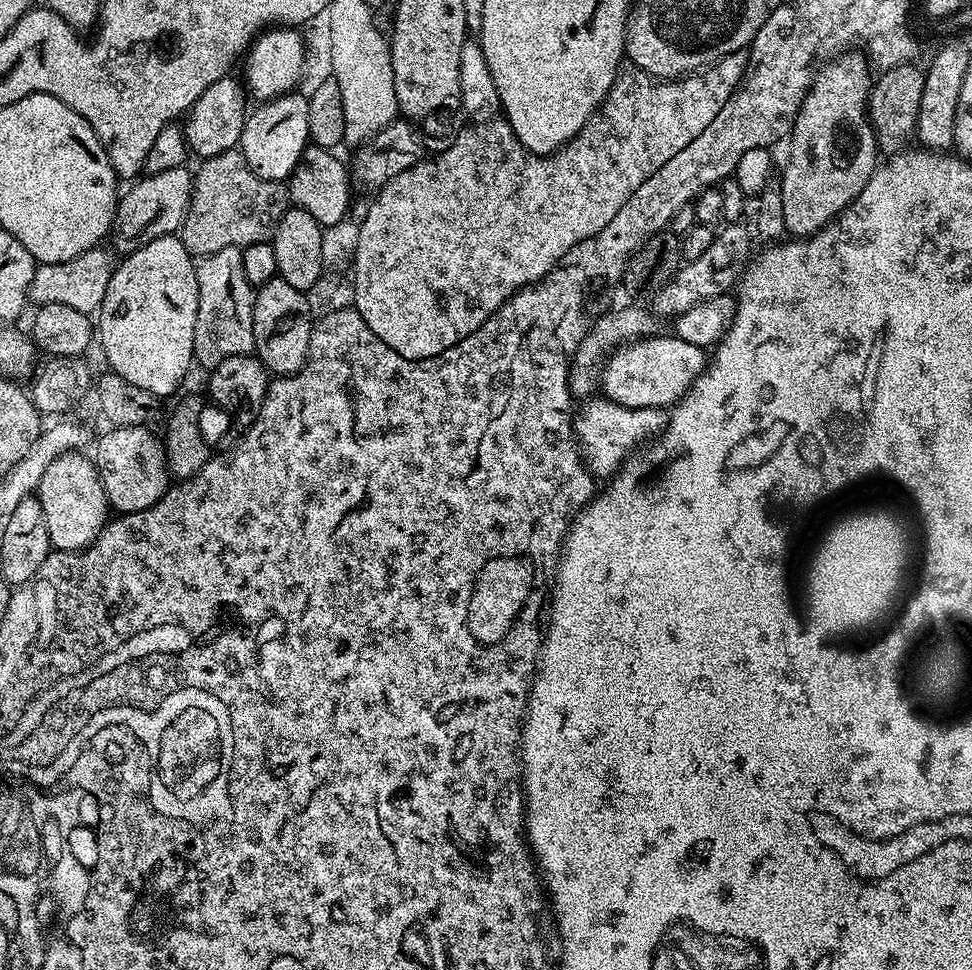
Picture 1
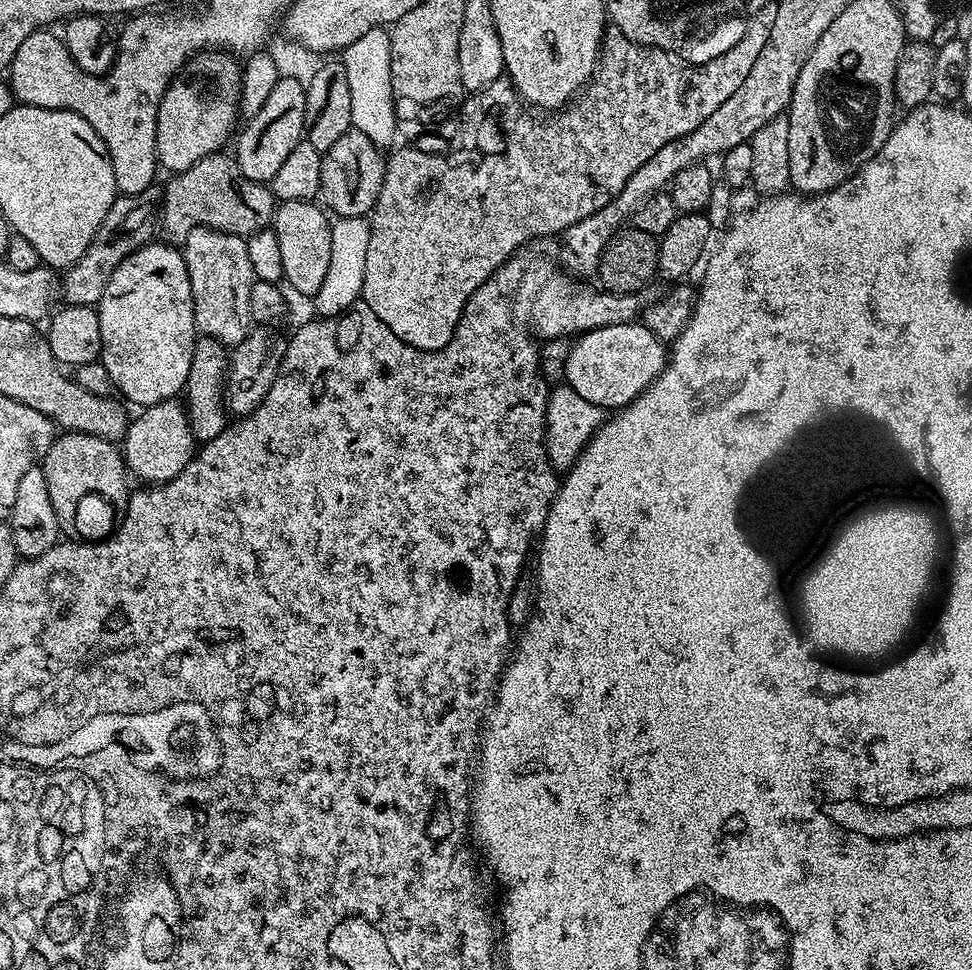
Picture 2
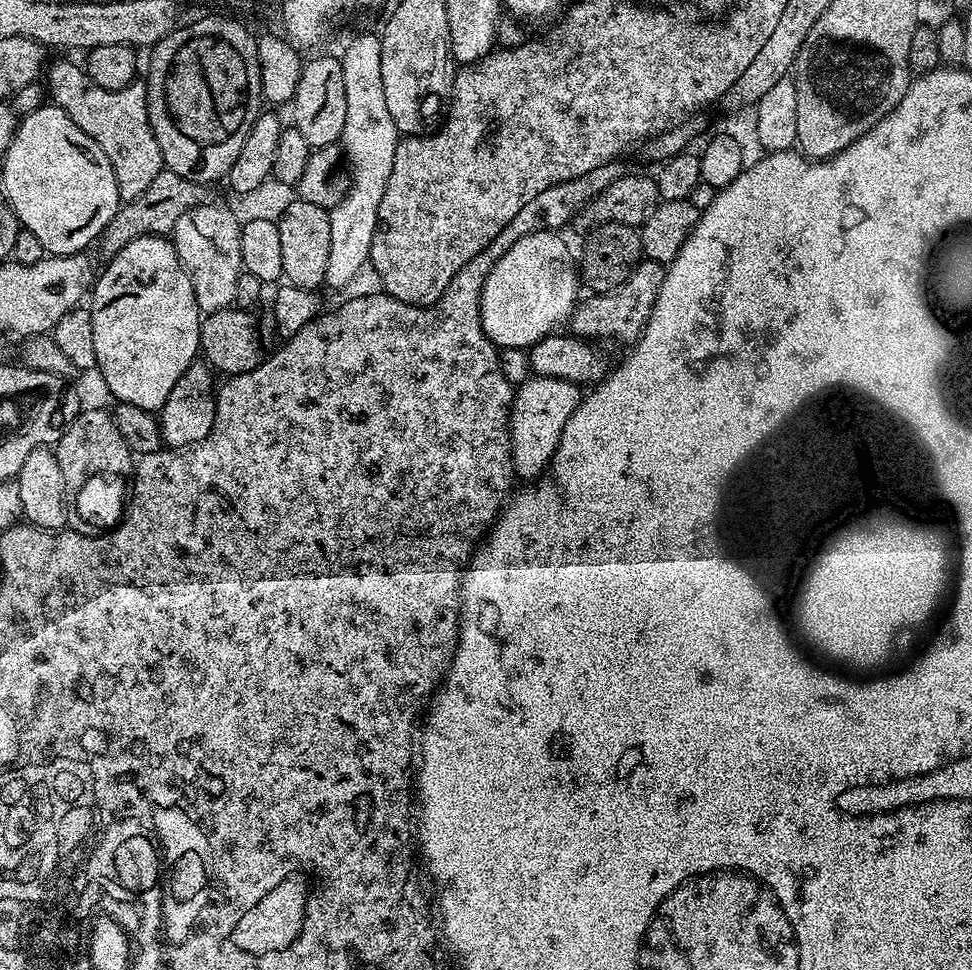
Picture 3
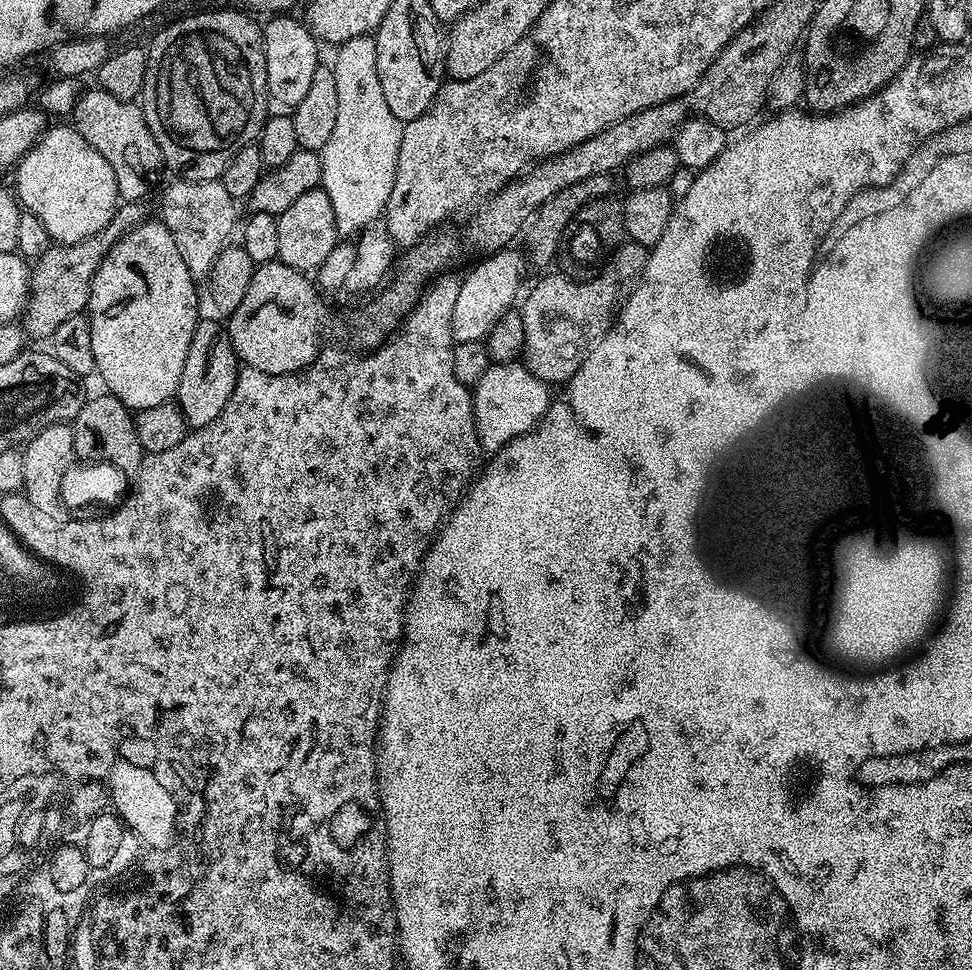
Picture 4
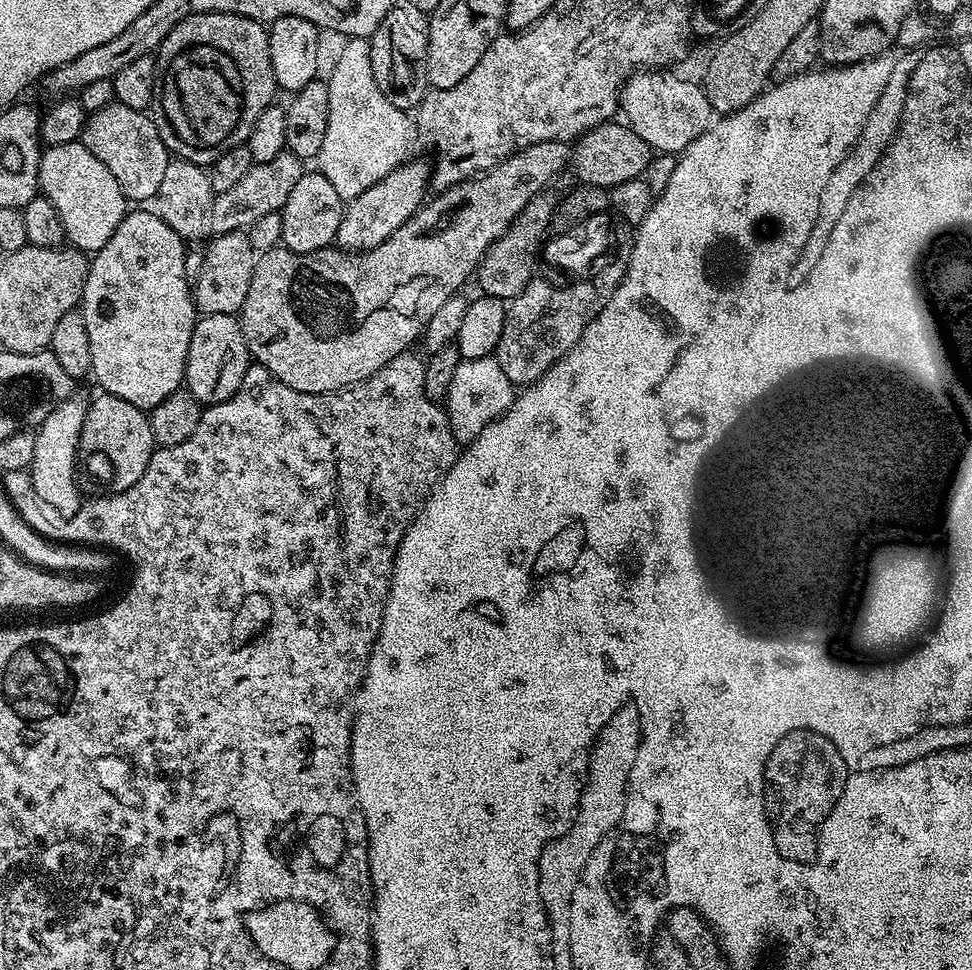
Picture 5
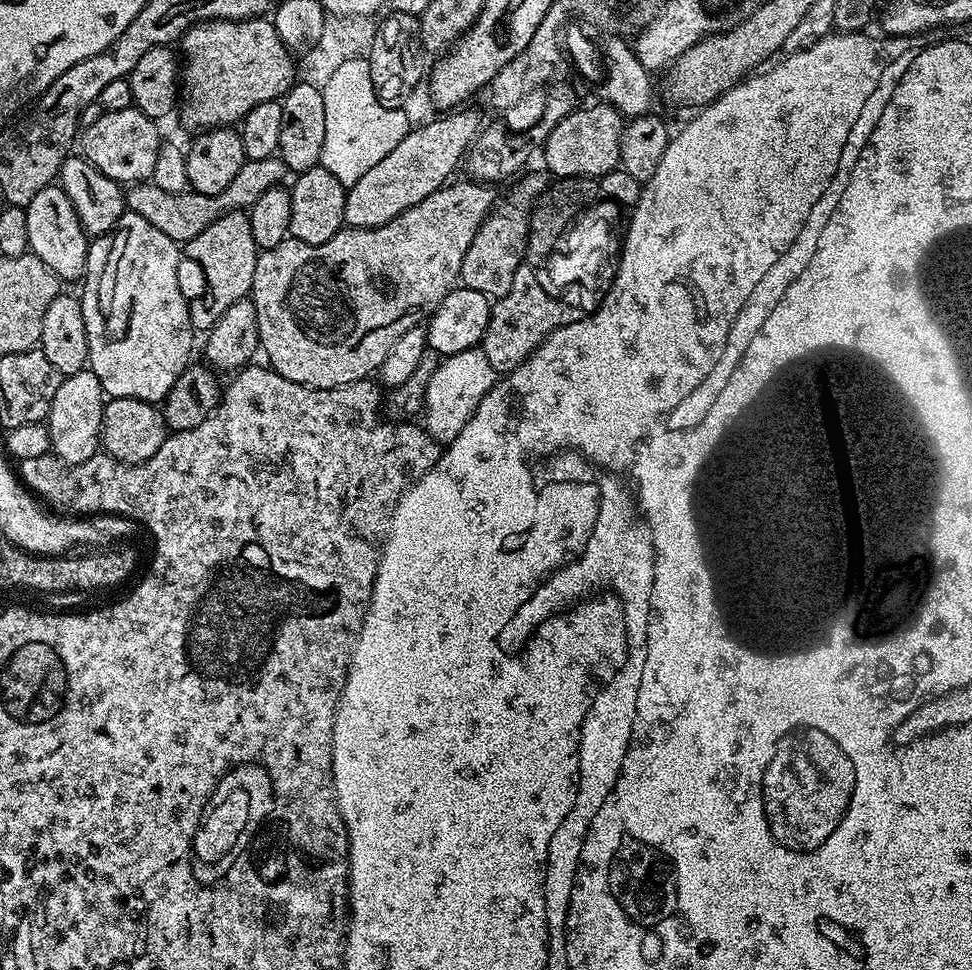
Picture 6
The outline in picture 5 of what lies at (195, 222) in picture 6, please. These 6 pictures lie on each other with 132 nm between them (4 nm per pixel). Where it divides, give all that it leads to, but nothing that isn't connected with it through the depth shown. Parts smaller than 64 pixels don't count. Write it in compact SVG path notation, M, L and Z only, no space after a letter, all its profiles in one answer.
M285 150L270 162L253 164L250 170L230 190L217 192L212 197L212 209L208 215L211 231L217 236L227 232L246 230L258 218L265 214L274 214L284 207L290 190L298 183L298 178L306 171L305 161L300 160L293 152Z

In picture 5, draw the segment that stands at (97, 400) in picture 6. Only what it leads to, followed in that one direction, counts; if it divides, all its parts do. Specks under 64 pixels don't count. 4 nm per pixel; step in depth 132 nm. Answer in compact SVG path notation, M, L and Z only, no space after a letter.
M73 394L64 402L58 402L50 414L35 429L34 462L30 469L34 482L34 494L41 505L49 504L60 518L73 516L80 509L82 495L76 489L76 452L81 451L82 422L86 422L89 401Z

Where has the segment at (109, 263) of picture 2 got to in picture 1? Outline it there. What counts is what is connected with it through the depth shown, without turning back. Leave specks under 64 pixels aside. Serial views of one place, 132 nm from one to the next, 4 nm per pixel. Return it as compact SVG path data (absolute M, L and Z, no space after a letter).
M187 167L171 168L170 170L162 170L153 176L144 174L139 177L131 185L132 188L128 193L119 197L116 206L116 219L114 237L116 236L115 251L120 254L136 252L144 245L154 242L154 238L162 238L163 236L171 236L179 233L181 226L184 225L184 216L188 212L188 204L192 201L192 190L194 187L194 176L191 171L187 172Z

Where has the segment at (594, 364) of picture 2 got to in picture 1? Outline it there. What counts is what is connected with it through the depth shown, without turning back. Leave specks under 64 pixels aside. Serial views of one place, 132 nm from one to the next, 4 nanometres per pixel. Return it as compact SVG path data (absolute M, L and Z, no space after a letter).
M657 334L616 348L603 362L598 388L603 399L613 400L622 406L668 410L680 403L705 364L705 349L690 346L690 342L675 334Z

